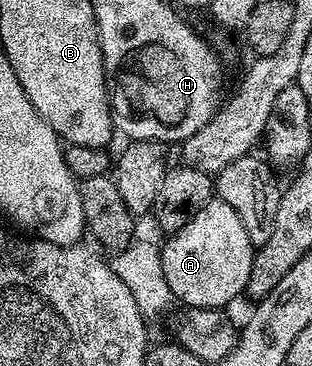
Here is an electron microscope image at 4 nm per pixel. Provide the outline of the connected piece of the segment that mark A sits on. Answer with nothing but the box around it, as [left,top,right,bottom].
[161,197,256,310]

